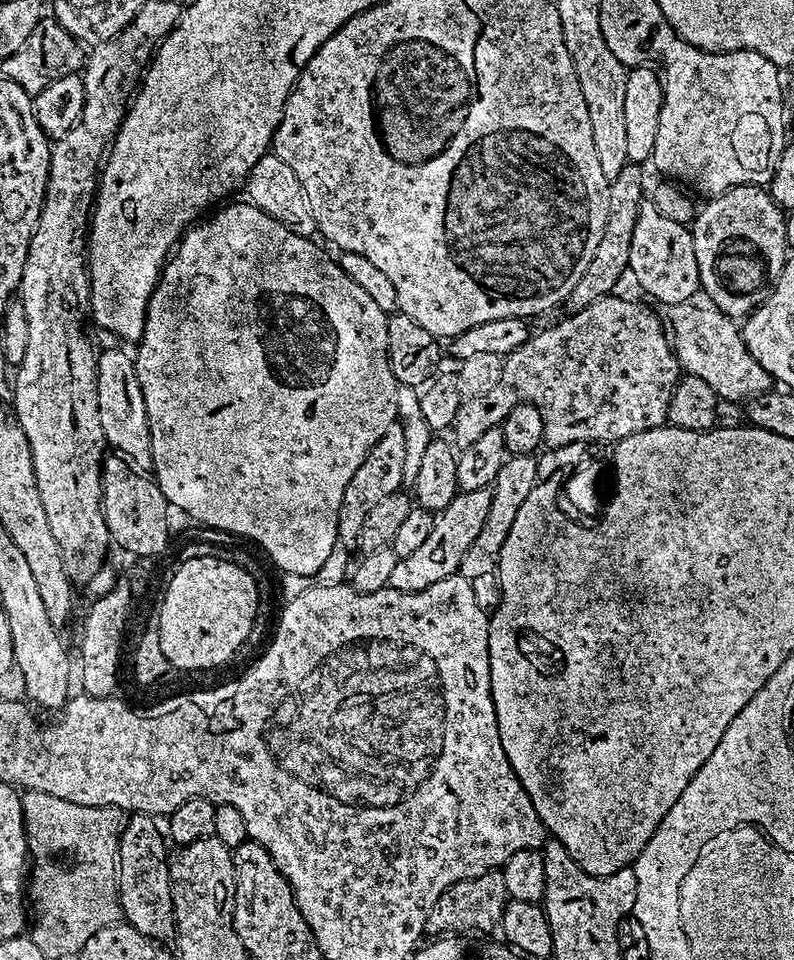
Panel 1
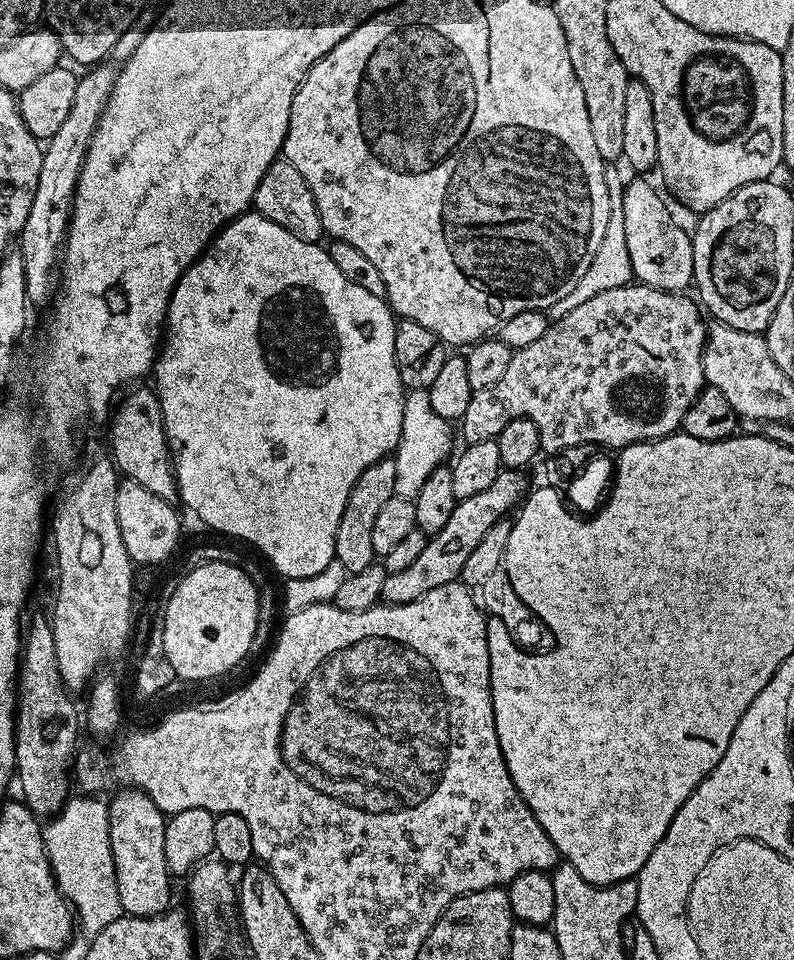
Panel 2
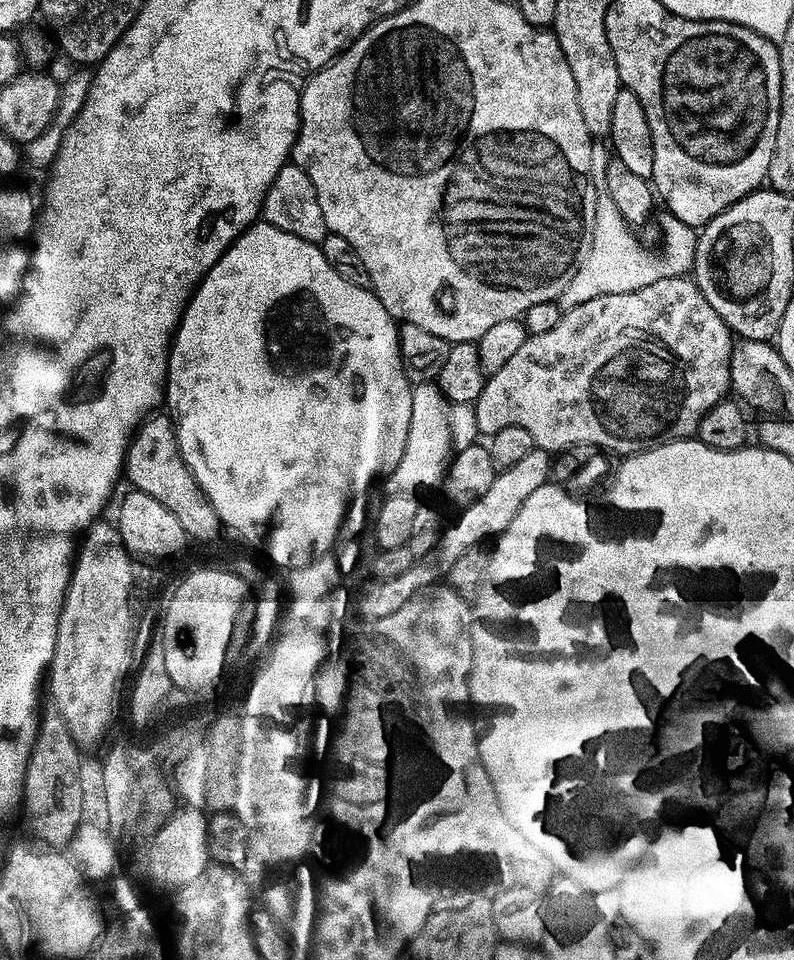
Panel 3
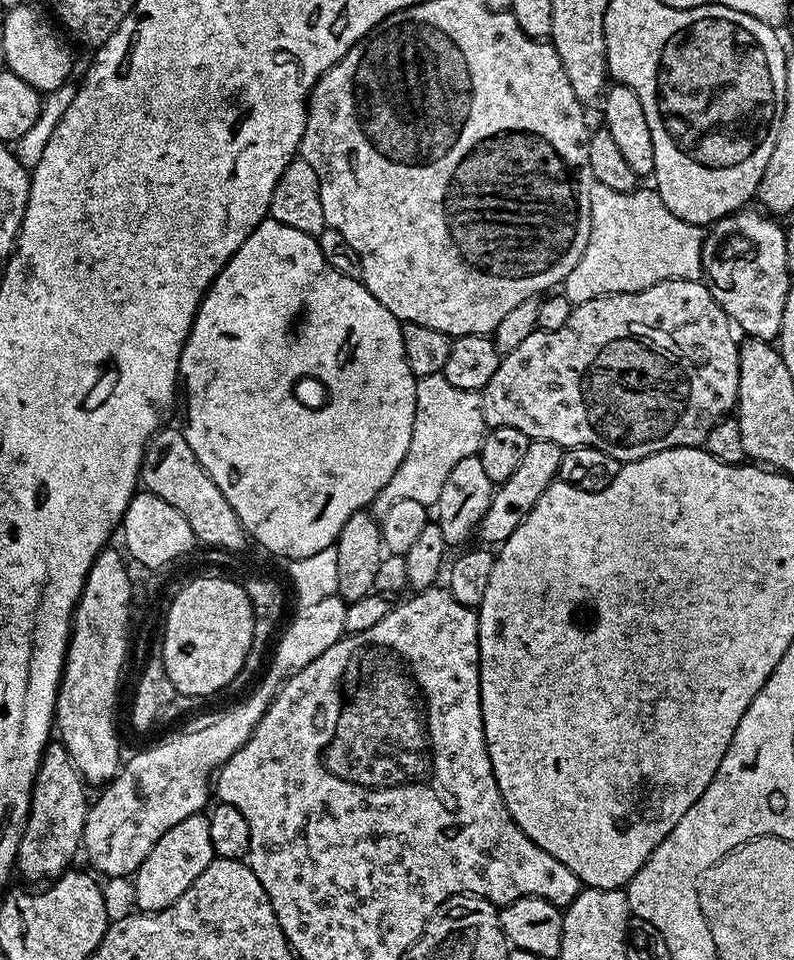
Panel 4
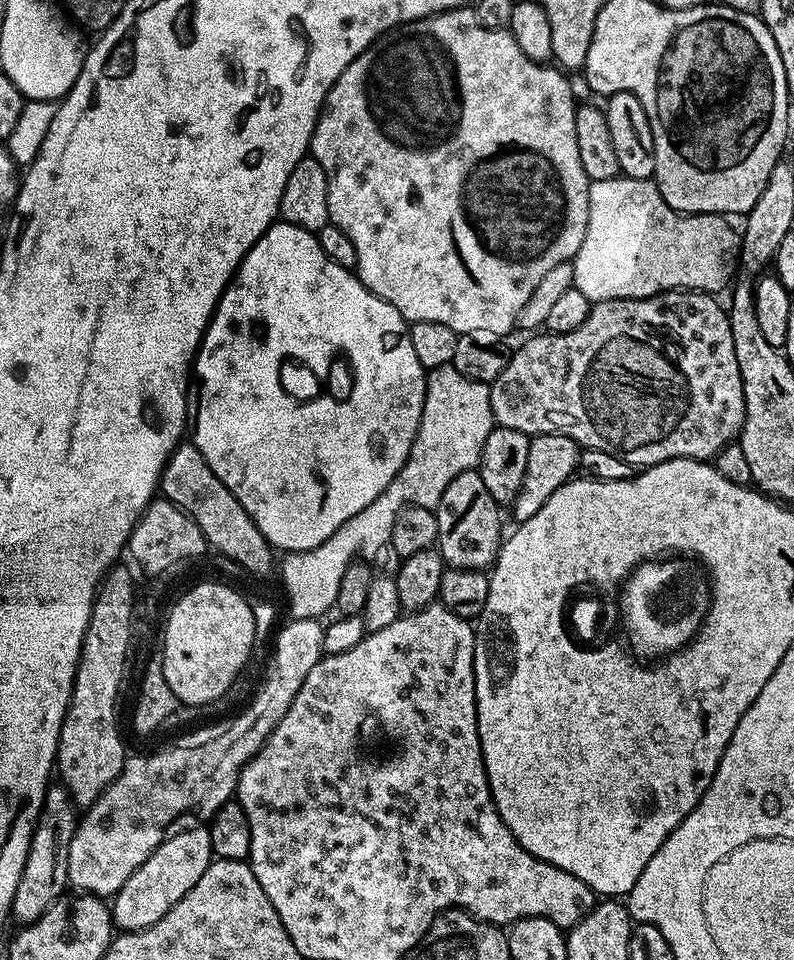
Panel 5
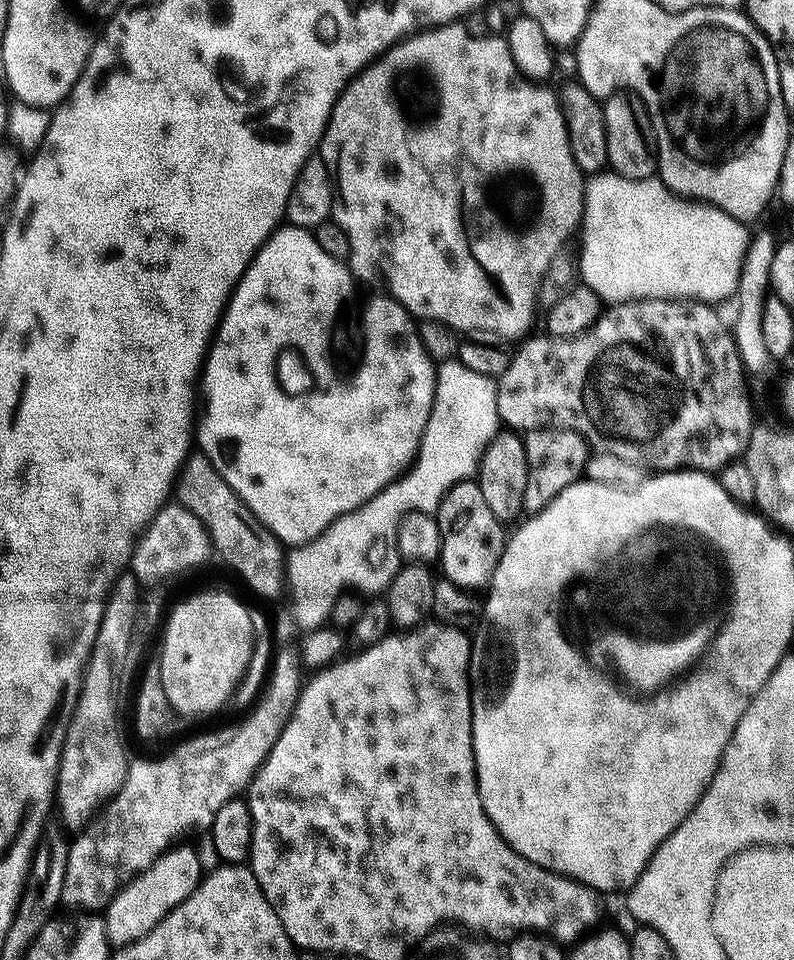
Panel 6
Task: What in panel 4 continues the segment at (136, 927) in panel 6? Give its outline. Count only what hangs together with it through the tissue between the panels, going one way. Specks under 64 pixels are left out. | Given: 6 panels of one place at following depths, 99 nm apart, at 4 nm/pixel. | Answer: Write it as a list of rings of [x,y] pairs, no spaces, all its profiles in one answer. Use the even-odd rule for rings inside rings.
[[[207,815],[182,818],[178,826],[170,826],[170,830],[166,830],[166,834],[154,842],[150,854],[146,854],[142,866],[134,873],[131,883],[132,896],[136,899],[135,907],[142,912],[157,912],[178,902],[178,898],[190,890],[194,878],[198,878],[198,874],[210,866],[212,859],[214,853],[210,846],[210,822]]]

